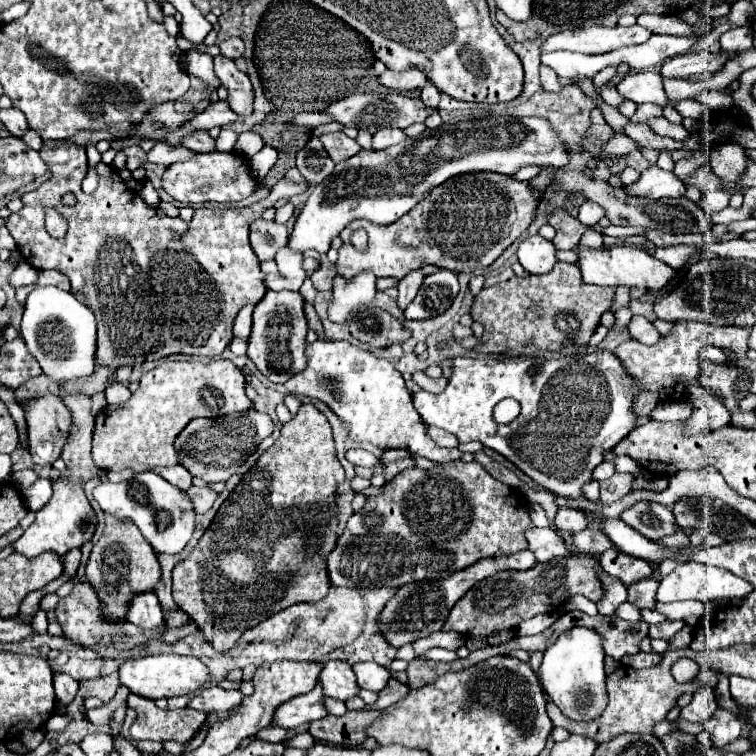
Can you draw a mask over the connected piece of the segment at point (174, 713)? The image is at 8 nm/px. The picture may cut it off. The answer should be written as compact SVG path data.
M138 694L128 696L128 706L138 712L138 718L130 728L134 740L174 740L184 744L206 720L204 712L192 712L192 708L160 710L152 700Z

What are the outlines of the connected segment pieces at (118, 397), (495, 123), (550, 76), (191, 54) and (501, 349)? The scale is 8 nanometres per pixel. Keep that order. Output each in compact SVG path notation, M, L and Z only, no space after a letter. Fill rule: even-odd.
M112 384L112 386L108 386L104 390L104 394L106 394L108 404L122 404L122 402L126 402L130 398L132 392L128 390L126 384Z
M486 116L458 124L442 124L436 130L408 138L382 152L362 150L360 154L336 164L332 176L314 186L296 220L288 246L298 252L316 250L324 254L348 222L366 218L376 224L392 224L422 202L432 188L462 172L492 170L514 174L530 164L562 168L568 162L570 154L558 132L540 116Z
M544 64L540 66L540 80L542 80L542 88L544 90L550 90L550 92L560 92L562 90L562 86L558 84L556 72L552 68L544 66Z
M190 48L190 50L184 52L182 60L186 62L186 72L194 74L202 82L206 82L210 90L216 90L220 86L220 80L216 78L214 68L212 68L212 56L210 54L200 52L198 48Z
M558 262L548 274L532 274L526 278L510 278L506 282L498 282L490 288L482 288L482 292L474 298L472 318L484 326L484 334L480 336L480 344L474 348L478 354L506 354L508 350L516 350L518 346L536 344L542 350L558 350L564 342L570 344L588 344L590 336L600 324L600 316L610 310L616 288L600 288L592 284L584 284L580 276L580 268L576 264Z

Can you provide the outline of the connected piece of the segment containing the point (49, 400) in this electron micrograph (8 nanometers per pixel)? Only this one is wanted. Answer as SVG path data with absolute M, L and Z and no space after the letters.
M54 394L28 400L22 408L28 422L32 462L36 466L50 466L68 442L72 414Z

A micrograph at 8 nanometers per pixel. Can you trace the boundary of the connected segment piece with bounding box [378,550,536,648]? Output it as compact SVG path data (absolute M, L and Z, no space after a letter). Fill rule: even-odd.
M520 550L508 560L480 560L476 568L466 568L464 572L456 572L448 578L440 580L422 580L422 582L412 582L406 586L400 586L398 592L384 604L380 616L378 616L378 630L386 638L386 642L394 648L402 648L404 644L412 644L420 638L430 636L432 632L442 630L452 606L472 588L476 582L500 572L500 570L528 570L536 564L536 558L530 550Z

